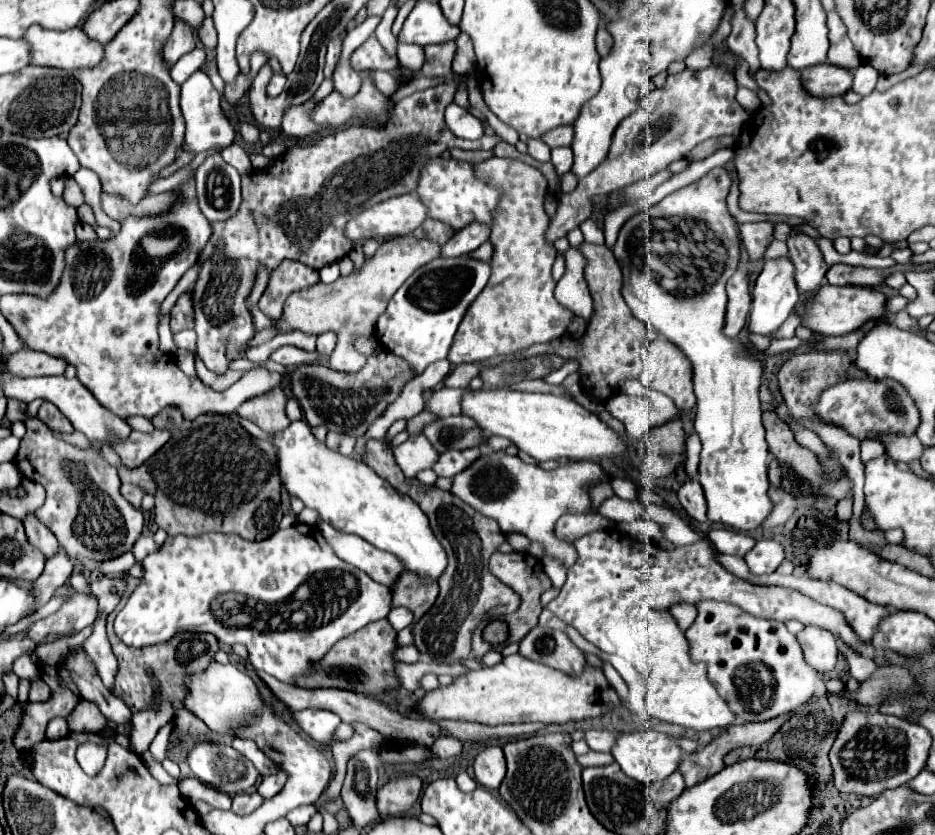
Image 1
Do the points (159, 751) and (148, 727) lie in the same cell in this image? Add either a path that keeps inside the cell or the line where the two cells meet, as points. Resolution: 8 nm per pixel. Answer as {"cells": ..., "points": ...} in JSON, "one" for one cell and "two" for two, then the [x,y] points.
{"cells":"two","points":[[149,752],[150,745],[152,744],[152,741],[156,738],[158,731],[164,725],[167,725],[169,722],[172,722]]}

